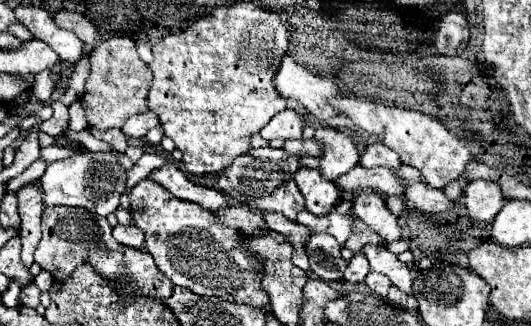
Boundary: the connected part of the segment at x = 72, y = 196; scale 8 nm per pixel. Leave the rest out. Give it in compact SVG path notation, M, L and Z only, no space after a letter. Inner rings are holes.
M85 150L47 166L41 178L45 194L43 206L81 206L99 216L107 216L119 208L119 198L125 192L125 182L127 170L119 164L115 154Z

